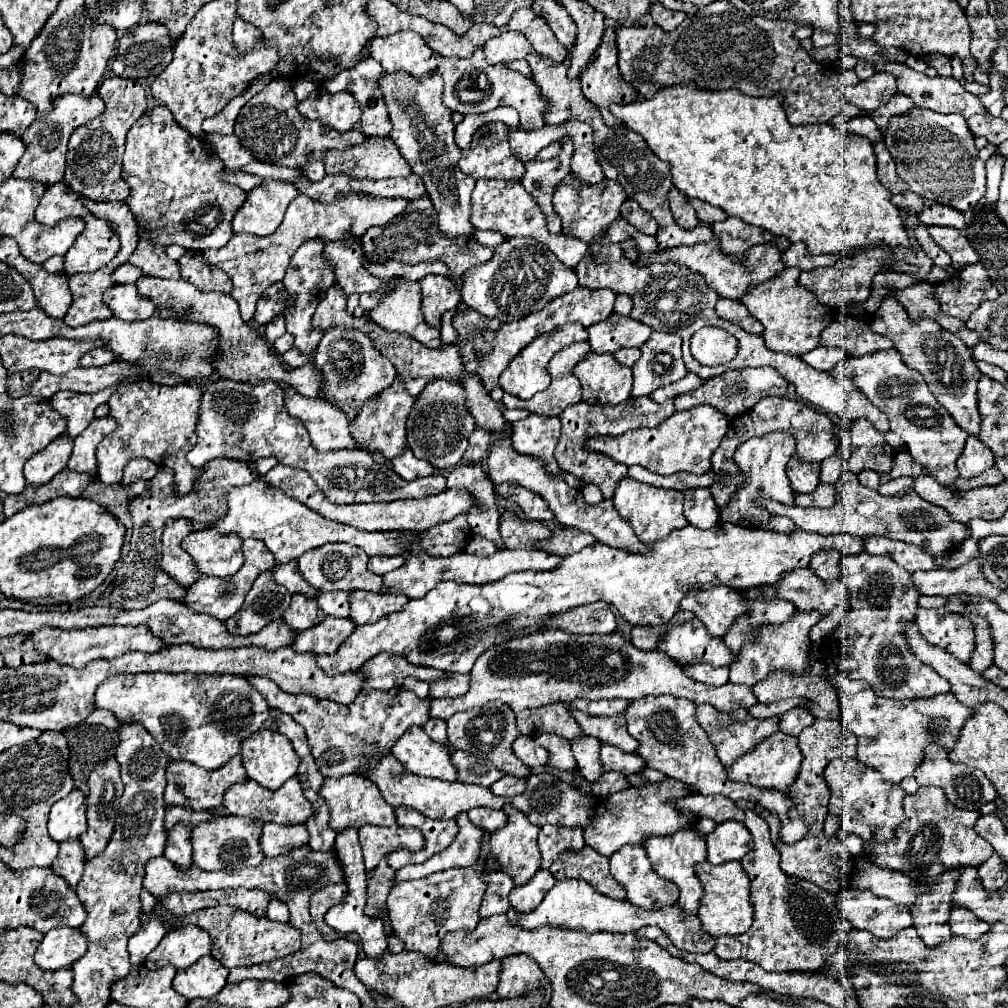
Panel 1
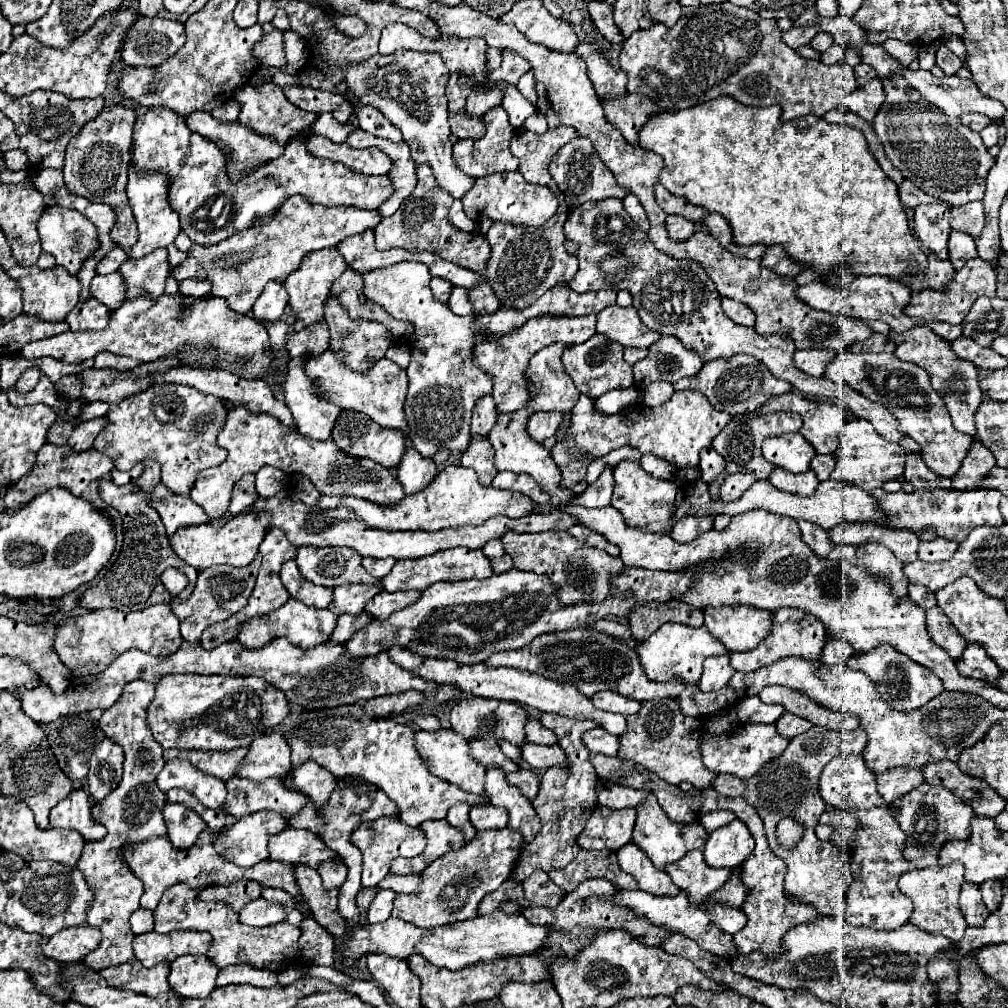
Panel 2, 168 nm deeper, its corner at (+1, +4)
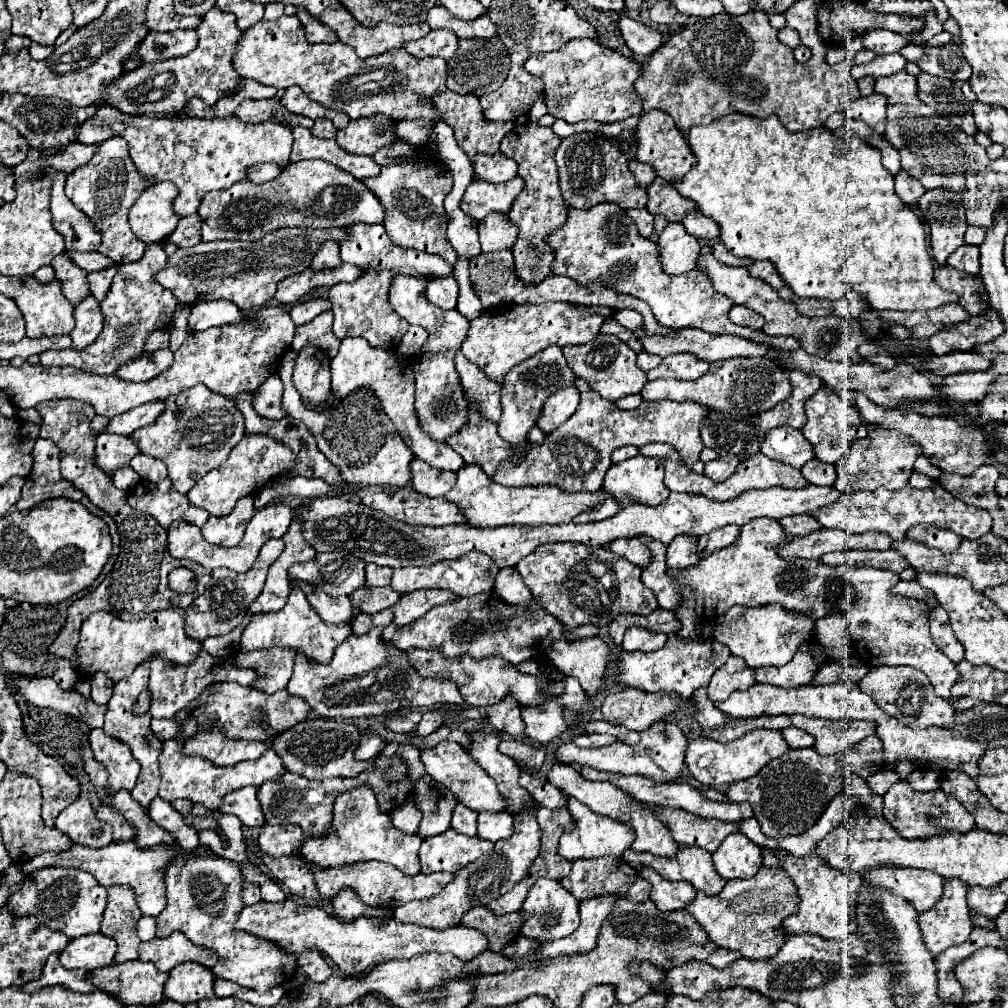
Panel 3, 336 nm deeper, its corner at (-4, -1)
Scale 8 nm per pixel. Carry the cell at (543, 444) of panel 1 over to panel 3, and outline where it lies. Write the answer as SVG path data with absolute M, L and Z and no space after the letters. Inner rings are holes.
M566 387L556 391L552 399L546 399L544 411L540 413L540 423L536 423L544 433L552 433L558 425L562 425L578 407L578 391L574 387Z

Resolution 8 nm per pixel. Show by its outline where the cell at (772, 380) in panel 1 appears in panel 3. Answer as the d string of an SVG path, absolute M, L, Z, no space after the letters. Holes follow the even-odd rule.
M728 359L712 363L708 373L696 381L672 381L656 379L648 381L640 393L644 399L670 399L670 401L696 401L708 409L738 415L758 415L784 401L792 391L788 371L778 367L770 359Z

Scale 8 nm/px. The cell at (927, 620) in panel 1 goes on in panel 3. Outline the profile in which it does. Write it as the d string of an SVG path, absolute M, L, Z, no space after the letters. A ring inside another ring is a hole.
M936 607L932 617L930 617L930 635L936 647L952 661L960 663L964 659L964 647L956 639L950 623L948 623L948 613L942 607Z

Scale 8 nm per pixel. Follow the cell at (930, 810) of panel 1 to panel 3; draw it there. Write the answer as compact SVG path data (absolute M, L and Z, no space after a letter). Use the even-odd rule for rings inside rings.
M906 781L894 783L888 793L884 795L884 817L898 829L900 835L906 839L928 839L930 835L938 835L946 831L960 831L966 833L974 827L974 817L948 793L942 789L934 789L928 793L918 793L908 787Z

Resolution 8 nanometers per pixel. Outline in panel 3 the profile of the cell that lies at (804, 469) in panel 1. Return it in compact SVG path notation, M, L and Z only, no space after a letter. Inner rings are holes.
M778 427L778 429L768 431L768 435L764 437L760 445L760 451L766 457L786 463L794 469L800 469L806 461L814 457L814 449L802 437L802 431L792 429L792 427Z

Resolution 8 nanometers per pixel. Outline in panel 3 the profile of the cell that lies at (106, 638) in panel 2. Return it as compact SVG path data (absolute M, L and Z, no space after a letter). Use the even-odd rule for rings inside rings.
M176 607L176 609L154 611L140 621L120 621L118 617L112 617L106 611L98 611L82 623L78 661L80 661L80 671L86 671L86 677L92 677L94 673L102 671L102 673L110 673L108 677L112 681L120 681L132 675L132 671L140 663L150 659L150 655L154 653L158 653L162 659L186 665L196 661L200 649L202 643L188 639L184 633L184 609Z

